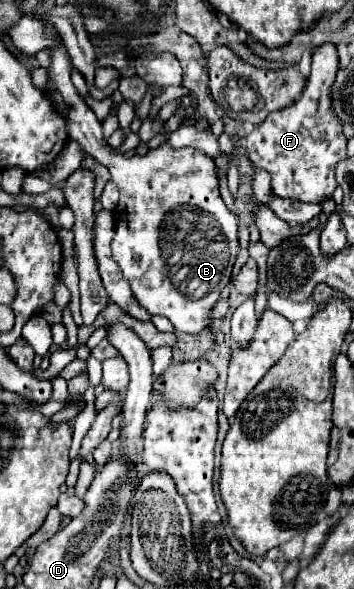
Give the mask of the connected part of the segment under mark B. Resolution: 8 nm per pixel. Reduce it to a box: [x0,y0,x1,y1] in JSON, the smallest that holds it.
[47,46,239,334]

